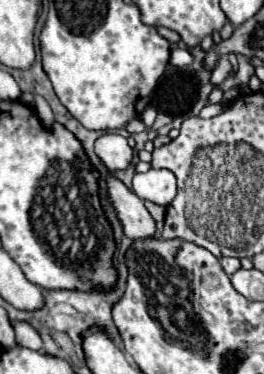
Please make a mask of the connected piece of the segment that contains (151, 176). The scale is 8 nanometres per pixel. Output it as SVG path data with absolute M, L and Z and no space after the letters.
M149 169L147 173L137 173L133 177L133 191L147 201L157 205L169 205L177 193L175 175L167 169Z

